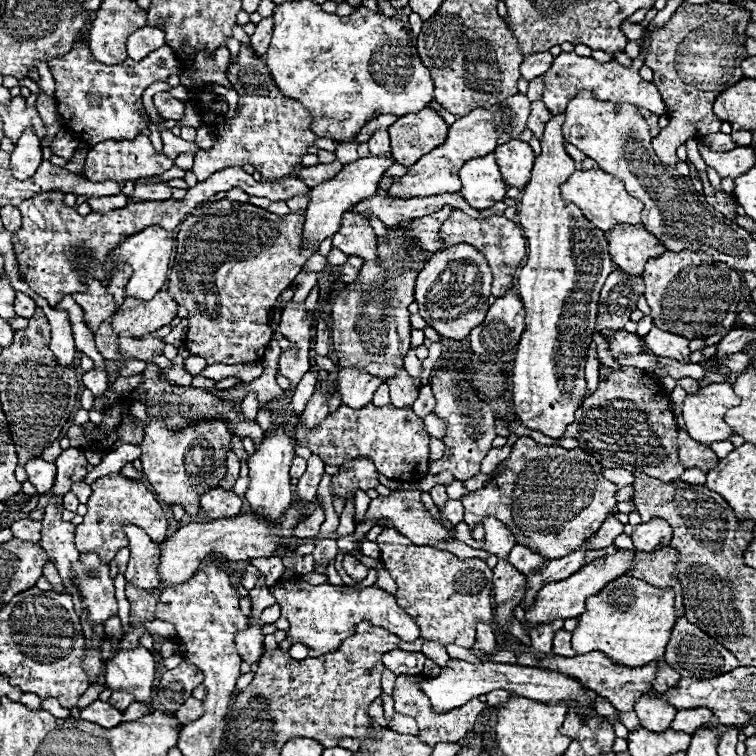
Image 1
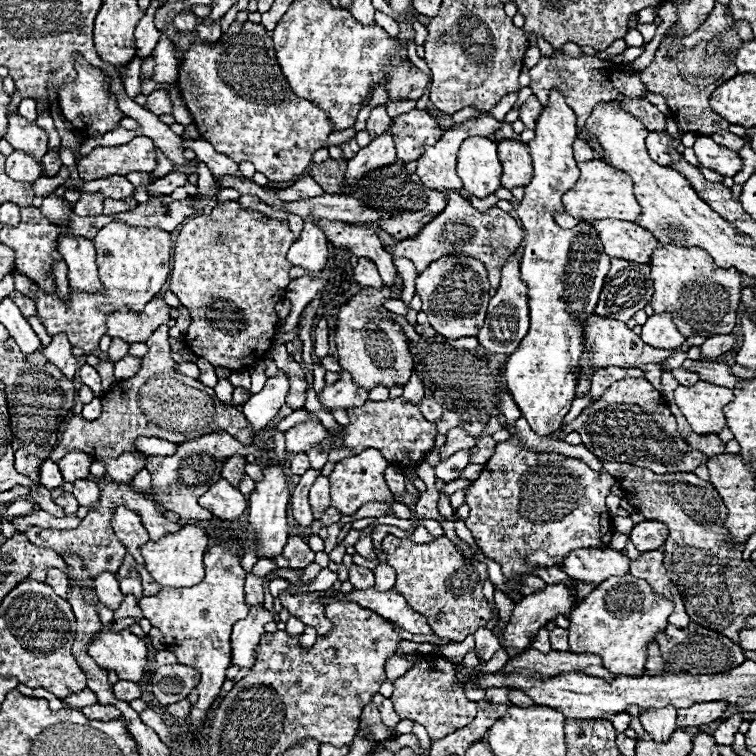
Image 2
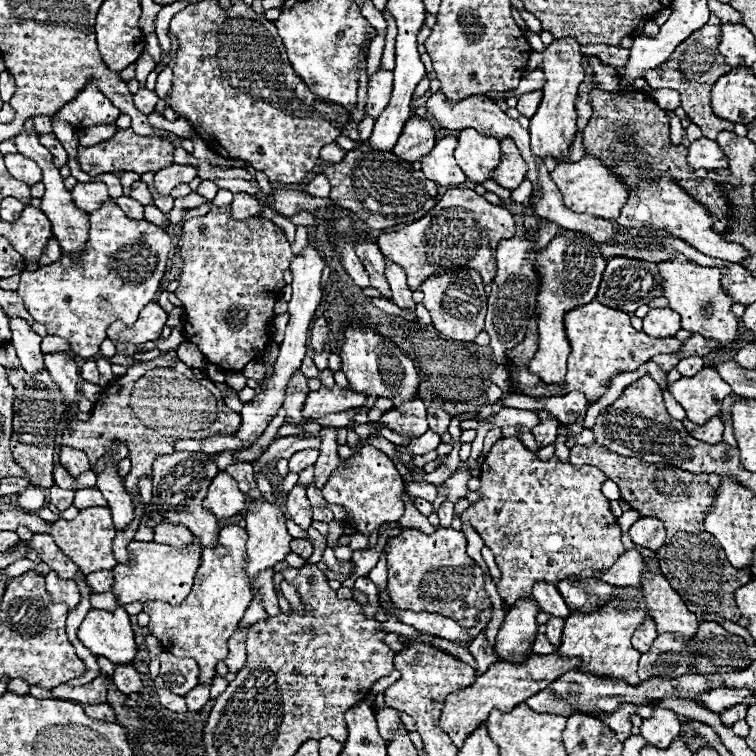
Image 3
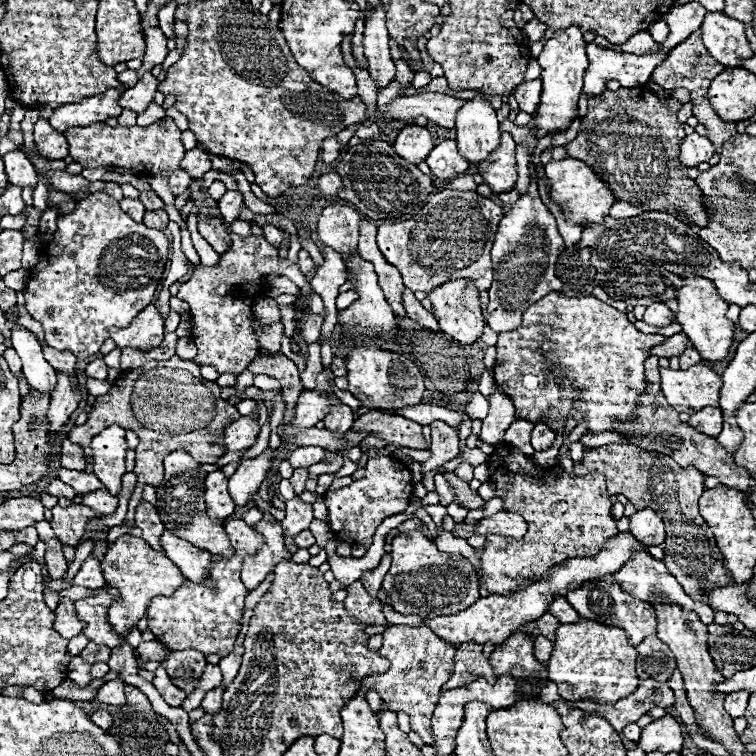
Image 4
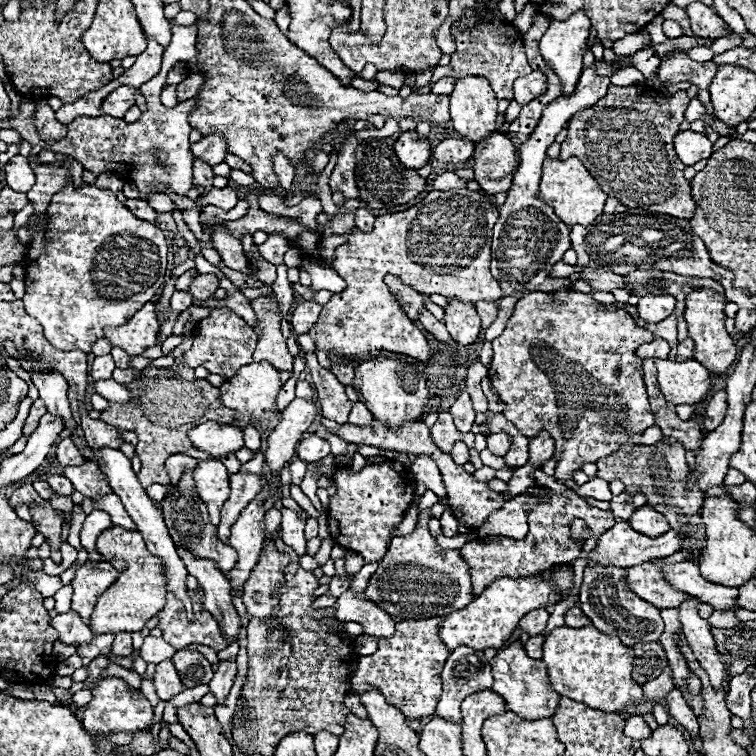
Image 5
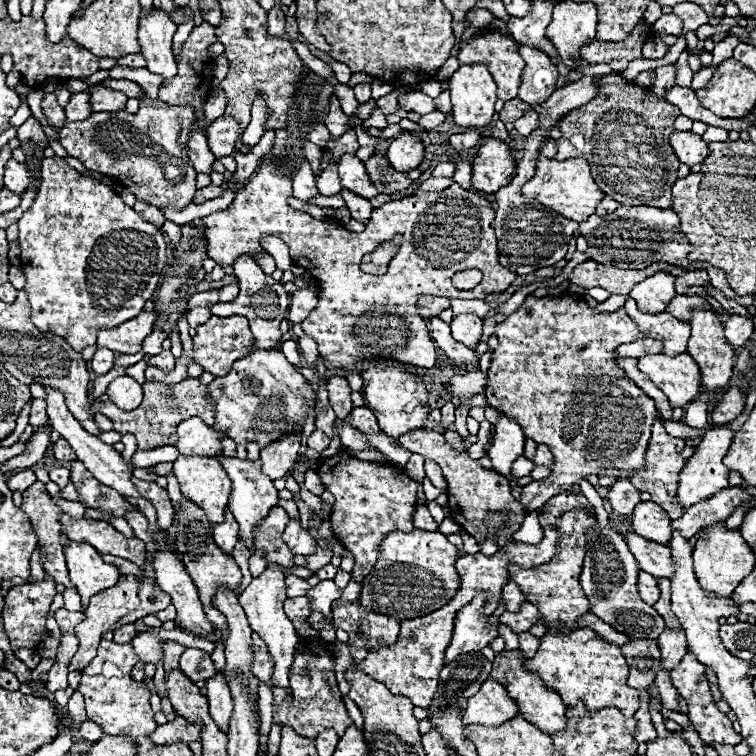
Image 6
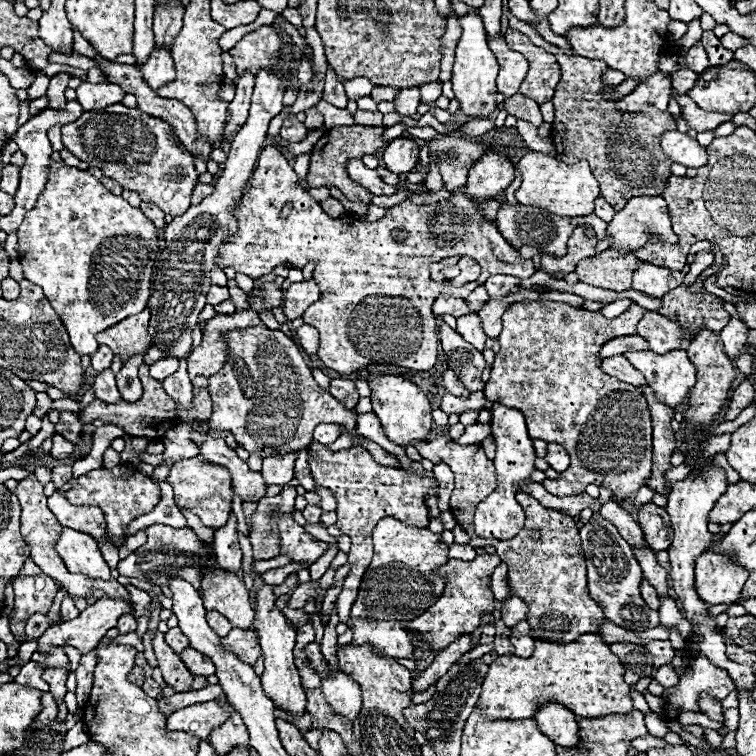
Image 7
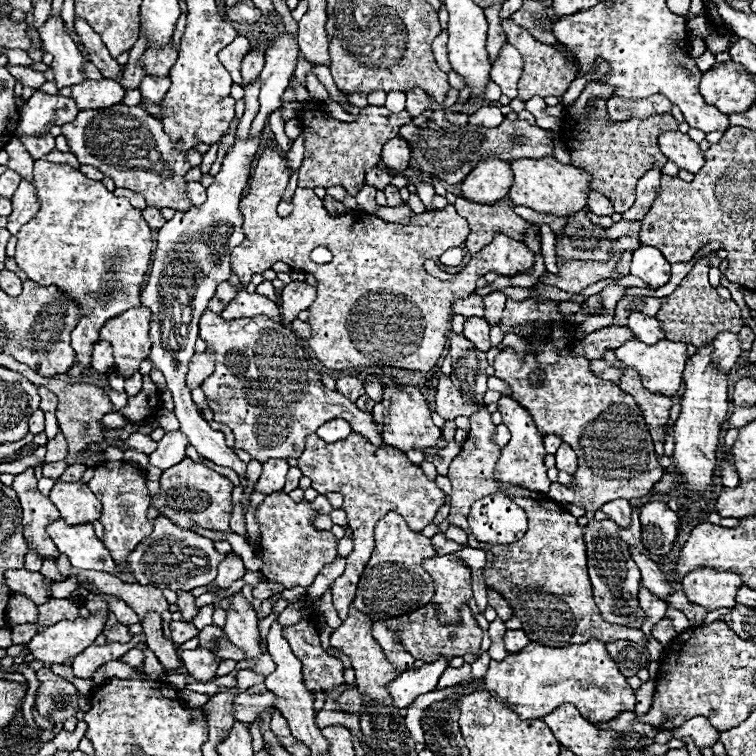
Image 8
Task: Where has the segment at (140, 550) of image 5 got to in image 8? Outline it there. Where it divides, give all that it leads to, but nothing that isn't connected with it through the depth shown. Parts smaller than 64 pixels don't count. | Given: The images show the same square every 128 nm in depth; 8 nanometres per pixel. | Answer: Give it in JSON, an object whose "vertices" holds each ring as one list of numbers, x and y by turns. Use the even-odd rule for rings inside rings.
{"vertices":[[58,480,48,498,60,510,60,516,66,520,66,524,94,522,102,510,102,504,84,482],[108,612,90,614,90,618,62,620,54,626,48,626,44,632,38,632,30,642,28,650,34,660,50,666,64,664,68,658,76,658,84,652,98,634,102,634,102,626,106,622]]}

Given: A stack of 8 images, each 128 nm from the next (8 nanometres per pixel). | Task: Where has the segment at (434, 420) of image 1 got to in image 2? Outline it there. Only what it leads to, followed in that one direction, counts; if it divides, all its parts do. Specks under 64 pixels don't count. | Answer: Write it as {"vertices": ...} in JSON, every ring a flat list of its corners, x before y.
{"vertices":[[446,410,446,412,444,412,444,416,442,416,442,420,438,422,438,432,446,436,450,428,456,428,456,426,460,426,460,424,462,424,462,416,460,416,458,412]]}

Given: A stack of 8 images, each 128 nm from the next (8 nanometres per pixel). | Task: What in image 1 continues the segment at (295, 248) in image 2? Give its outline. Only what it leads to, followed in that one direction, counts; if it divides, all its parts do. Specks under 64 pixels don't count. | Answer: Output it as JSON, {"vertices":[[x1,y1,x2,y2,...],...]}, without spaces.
{"vertices":[[366,156,366,158,358,158,356,162,346,164,338,176,334,180,328,180,326,184,320,184,316,188,312,188,310,192,310,204,306,208,306,220,304,220,304,246,320,246,322,240,326,240,328,236,334,236,334,232,338,232,340,228,340,218,342,214,354,206,356,202,374,196,376,194,376,186,380,182,380,178,384,176,384,172,394,164,392,156]]}

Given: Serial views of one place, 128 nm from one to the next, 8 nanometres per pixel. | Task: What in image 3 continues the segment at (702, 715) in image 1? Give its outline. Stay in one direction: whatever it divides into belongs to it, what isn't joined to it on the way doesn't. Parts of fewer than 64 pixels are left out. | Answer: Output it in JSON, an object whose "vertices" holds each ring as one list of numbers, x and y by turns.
{"vertices":[[714,688,712,692,706,692,700,696,700,700,704,702,704,706,712,712,722,712,724,708,728,706,734,706,734,704,740,704,744,702,746,696,750,696,752,690,750,688]]}

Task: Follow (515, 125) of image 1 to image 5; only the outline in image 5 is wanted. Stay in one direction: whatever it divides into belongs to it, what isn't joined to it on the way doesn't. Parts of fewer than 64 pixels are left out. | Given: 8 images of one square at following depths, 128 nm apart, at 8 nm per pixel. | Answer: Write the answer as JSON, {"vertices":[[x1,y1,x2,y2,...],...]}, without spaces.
{"vertices":[[446,138,434,148,434,160,444,164,466,162,474,154,474,144,466,138]]}

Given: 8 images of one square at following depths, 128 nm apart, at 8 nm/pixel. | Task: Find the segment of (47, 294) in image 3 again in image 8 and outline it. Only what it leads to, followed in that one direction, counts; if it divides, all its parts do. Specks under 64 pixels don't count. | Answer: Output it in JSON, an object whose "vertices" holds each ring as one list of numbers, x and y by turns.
{"vertices":[[48,160,34,162,34,188,40,200,38,214,22,226,16,246,16,264,28,274,30,280,36,280,44,286,56,284,64,294,78,300,84,308,82,318,72,330,72,348,76,352,76,364,90,372,90,356,92,346,98,340,98,332,104,322,118,316,128,308,140,306,140,292,146,278,146,270,150,264,152,248,154,248,154,232,144,222,138,208,132,208,126,198,118,198,106,190,106,186,98,180,86,178,80,170,72,166,52,164]]}

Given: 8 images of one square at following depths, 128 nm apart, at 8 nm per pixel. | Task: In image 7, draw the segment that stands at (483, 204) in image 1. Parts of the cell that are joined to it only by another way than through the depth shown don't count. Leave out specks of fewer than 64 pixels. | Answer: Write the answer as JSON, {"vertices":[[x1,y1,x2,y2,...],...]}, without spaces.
{"vertices":[[464,14,464,16,458,16,458,22,462,26,462,36,460,36,460,40,456,44,456,52,454,52,452,84,454,84,456,98,460,100,460,110,468,116,490,116,496,110,498,62,488,48,482,18,478,14]]}

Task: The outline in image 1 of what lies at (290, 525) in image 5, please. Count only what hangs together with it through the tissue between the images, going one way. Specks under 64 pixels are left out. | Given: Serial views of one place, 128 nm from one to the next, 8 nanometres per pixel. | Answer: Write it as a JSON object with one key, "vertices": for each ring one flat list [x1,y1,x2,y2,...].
{"vertices":[[312,454,308,458,308,468,296,486,296,492,298,492,296,496,302,506,310,506,312,500,316,498,316,490,318,490,318,482,322,474,324,474,324,462,316,454]]}

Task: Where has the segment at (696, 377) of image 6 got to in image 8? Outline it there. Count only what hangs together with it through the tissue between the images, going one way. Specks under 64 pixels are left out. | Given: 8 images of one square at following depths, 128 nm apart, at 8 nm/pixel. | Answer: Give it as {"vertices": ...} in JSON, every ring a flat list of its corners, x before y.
{"vertices":[[638,338,628,340,616,350,618,360,626,368,634,368,640,374,642,386,650,392,658,392,664,396,674,396,682,384,682,372,686,366,686,344,684,342,672,342,672,340,660,340,658,344,642,344]]}

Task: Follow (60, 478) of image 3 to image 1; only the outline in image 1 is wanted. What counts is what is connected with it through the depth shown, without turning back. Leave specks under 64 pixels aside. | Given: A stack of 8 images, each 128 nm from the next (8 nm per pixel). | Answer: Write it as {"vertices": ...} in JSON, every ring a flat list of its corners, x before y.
{"vertices":[[34,458,24,468,26,468,26,474,28,474,28,480,36,486,36,490,40,494,54,486,54,472,56,472,56,468,54,468,52,462,44,462,42,458]]}

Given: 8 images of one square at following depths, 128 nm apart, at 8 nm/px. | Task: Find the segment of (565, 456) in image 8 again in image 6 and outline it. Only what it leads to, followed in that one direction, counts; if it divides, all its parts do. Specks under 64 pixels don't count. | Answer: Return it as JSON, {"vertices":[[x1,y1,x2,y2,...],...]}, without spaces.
{"vertices":[[538,444,538,450,536,450,536,456,532,458,532,462,536,466,552,468,554,466,554,454,550,452,550,448,546,448,546,444]]}

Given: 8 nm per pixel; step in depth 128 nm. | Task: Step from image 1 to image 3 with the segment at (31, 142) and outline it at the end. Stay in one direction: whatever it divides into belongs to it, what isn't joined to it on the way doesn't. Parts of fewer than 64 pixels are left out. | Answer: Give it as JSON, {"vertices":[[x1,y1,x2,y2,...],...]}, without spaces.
{"vertices":[[6,154,4,160,6,160,8,172,16,180,20,180,20,182,24,182,28,186,32,186,32,184,36,184,36,182,42,180,42,172,40,172,38,164,34,164,34,160,24,158,22,154]]}

